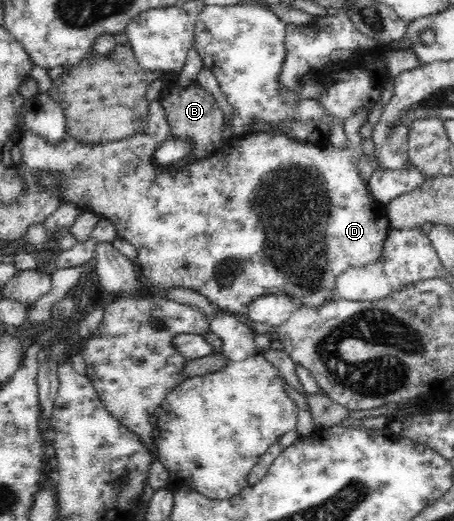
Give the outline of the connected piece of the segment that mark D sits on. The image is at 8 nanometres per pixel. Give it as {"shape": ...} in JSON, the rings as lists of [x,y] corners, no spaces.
{"shape":[[[160,100],[151,102],[148,108],[147,130],[125,139],[105,142],[105,144],[83,144],[73,136],[67,136],[67,140],[63,140],[59,144],[49,144],[37,133],[23,129],[17,146],[22,154],[21,166],[54,174],[58,178],[60,196],[65,201],[79,205],[83,211],[93,211],[95,214],[108,218],[115,225],[117,236],[137,248],[136,264],[141,268],[141,274],[149,280],[153,290],[166,293],[167,290],[170,291],[171,288],[179,288],[179,286],[190,288],[203,295],[209,303],[217,305],[219,309],[229,310],[231,314],[242,316],[251,322],[249,315],[247,315],[247,306],[253,303],[257,297],[269,294],[287,295],[299,307],[305,305],[309,308],[319,308],[319,306],[327,304],[327,301],[335,299],[333,294],[335,281],[342,272],[345,272],[347,268],[373,264],[381,256],[387,233],[391,230],[386,203],[377,200],[371,194],[368,183],[363,181],[361,174],[357,171],[359,170],[357,162],[359,162],[362,154],[362,138],[359,131],[363,124],[368,124],[368,112],[365,109],[358,109],[343,122],[346,132],[346,149],[335,148],[330,142],[325,146],[318,146],[309,143],[295,143],[291,137],[285,137],[281,134],[249,133],[225,141],[216,152],[201,157],[201,160],[193,160],[179,170],[170,170],[168,165],[157,164],[154,161],[155,150],[167,140],[170,131],[165,109],[163,109]]]}

